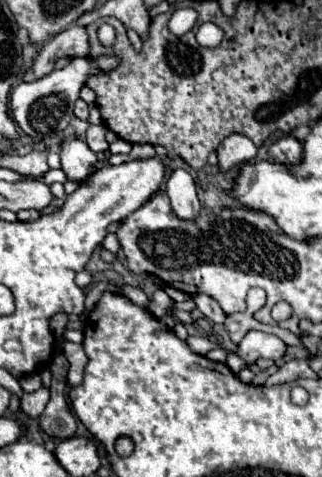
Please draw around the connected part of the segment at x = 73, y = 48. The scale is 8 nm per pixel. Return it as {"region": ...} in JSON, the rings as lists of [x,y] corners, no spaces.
{"region":[[[72,23],[68,29],[58,33],[40,49],[34,67],[24,75],[24,81],[32,81],[48,75],[60,57],[86,57],[88,53],[90,53],[90,43],[88,43],[86,27]]]}

